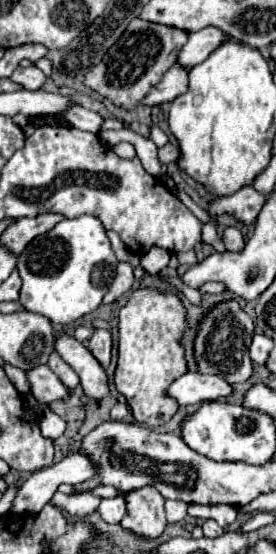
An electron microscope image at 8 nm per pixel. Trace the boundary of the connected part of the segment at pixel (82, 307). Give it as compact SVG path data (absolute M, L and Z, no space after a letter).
M80 216L62 220L50 232L36 236L18 256L16 268L22 278L20 304L54 324L70 324L102 304L116 276L116 266L116 254L98 218Z

